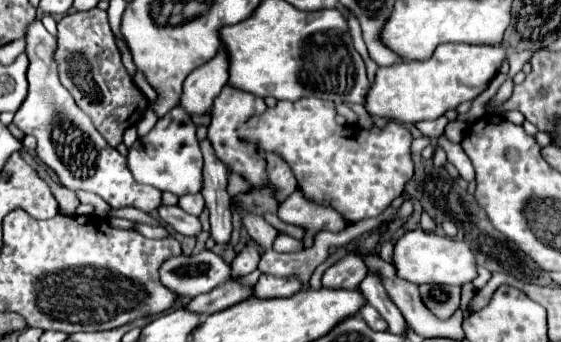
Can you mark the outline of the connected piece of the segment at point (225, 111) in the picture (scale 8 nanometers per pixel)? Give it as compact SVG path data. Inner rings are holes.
M230 86L222 88L222 94L214 100L214 106L210 108L210 126L208 126L208 140L212 142L216 156L224 162L228 172L244 176L252 190L262 190L268 186L268 172L266 172L266 158L256 150L256 146L250 140L242 140L238 134L238 126L244 124L250 116L262 116L266 112L266 104L262 98L256 98L252 94L244 94L240 90L232 90Z

